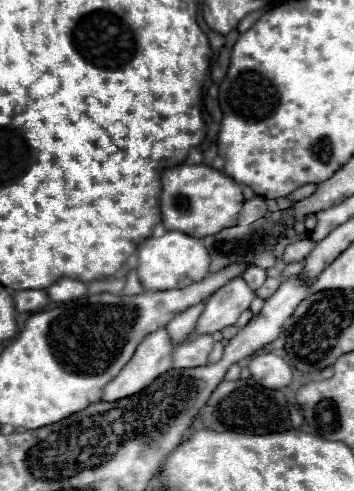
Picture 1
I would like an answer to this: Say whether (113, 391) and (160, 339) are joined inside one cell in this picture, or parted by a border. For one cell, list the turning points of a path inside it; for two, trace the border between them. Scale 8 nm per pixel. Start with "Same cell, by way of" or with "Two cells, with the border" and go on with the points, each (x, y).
Same cell, by way of (144, 370)

